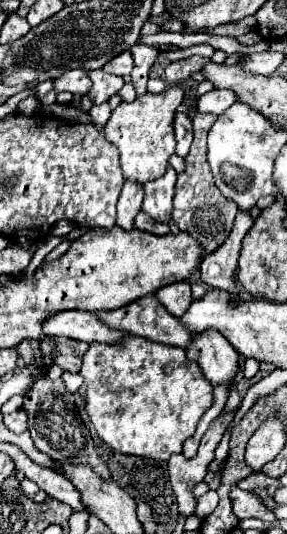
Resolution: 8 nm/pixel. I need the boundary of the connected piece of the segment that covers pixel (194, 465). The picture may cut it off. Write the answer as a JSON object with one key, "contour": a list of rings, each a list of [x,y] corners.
{"contour":[[[229,412],[217,420],[213,420],[213,424],[209,426],[209,430],[205,432],[205,436],[201,438],[201,446],[195,458],[187,460],[183,454],[173,454],[167,462],[167,470],[169,470],[169,480],[173,486],[173,492],[177,496],[177,504],[179,504],[179,514],[183,516],[191,516],[195,510],[195,498],[191,494],[193,484],[201,482],[207,474],[207,466],[213,460],[213,452],[215,446],[219,444],[223,432],[227,430],[227,426],[231,424],[235,412]]]}

